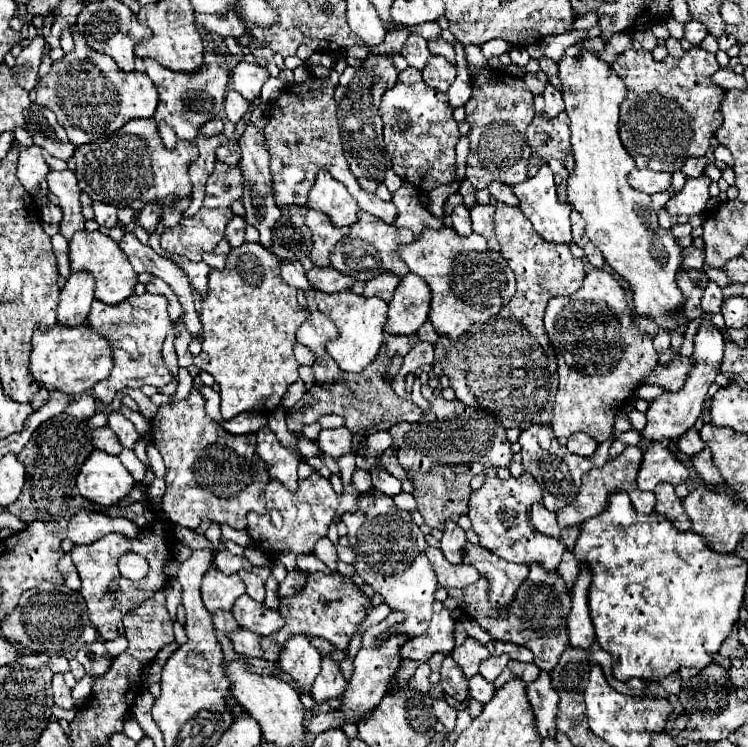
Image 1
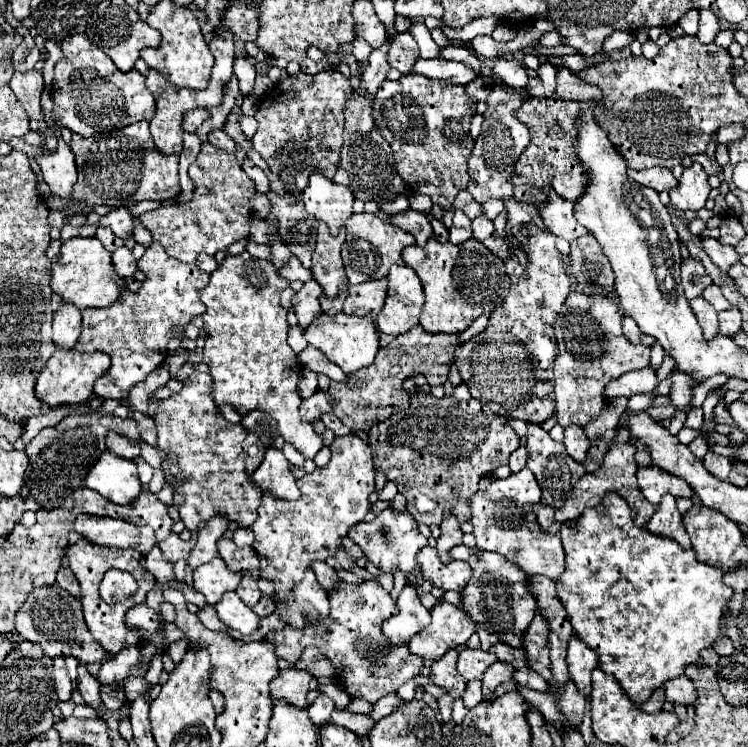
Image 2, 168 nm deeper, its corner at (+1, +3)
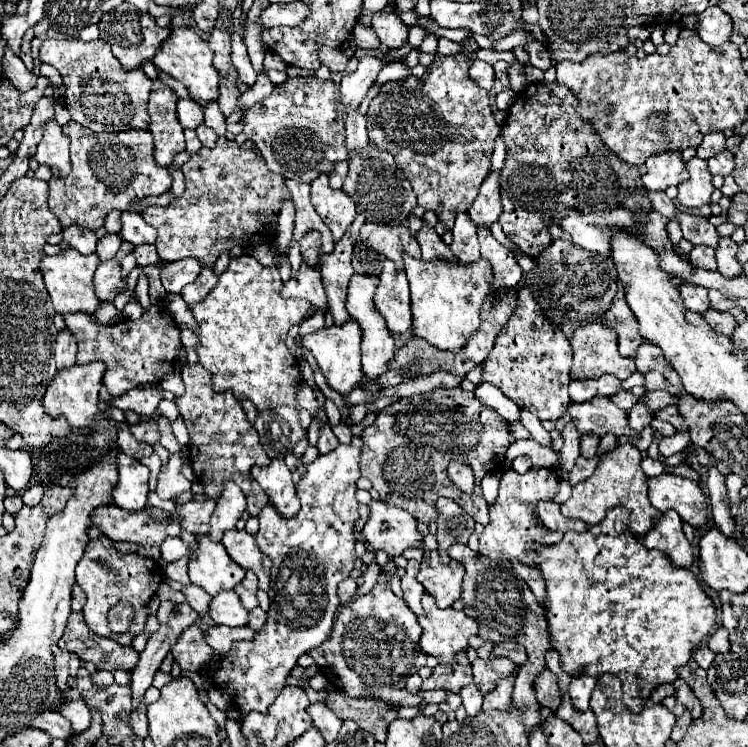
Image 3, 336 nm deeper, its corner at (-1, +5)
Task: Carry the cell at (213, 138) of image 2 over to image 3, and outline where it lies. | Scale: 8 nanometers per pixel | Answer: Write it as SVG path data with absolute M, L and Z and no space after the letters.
M200 125L196 129L196 133L198 133L198 139L202 141L202 145L206 145L206 147L212 147L216 143L216 139L218 139L218 135L214 133L214 129L210 129L206 125Z

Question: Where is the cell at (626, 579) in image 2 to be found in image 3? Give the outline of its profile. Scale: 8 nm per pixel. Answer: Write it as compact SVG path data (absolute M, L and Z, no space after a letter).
M616 505L606 513L604 521L588 527L584 533L564 533L560 543L540 549L538 565L548 591L544 611L550 645L560 653L564 671L576 675L588 669L586 673L594 677L602 673L620 677L624 689L622 701L630 711L638 713L652 689L676 681L678 669L692 659L698 643L714 633L716 607L690 569L676 569L664 553L644 547L642 541L630 533L623 522L629 515L626 507Z

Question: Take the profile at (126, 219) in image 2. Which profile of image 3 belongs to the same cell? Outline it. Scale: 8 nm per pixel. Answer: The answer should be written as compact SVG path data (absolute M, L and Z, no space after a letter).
M124 211L122 217L122 229L120 229L120 237L124 241L130 241L134 245L140 245L140 243L154 243L156 241L156 229L152 229L144 219L142 215L134 213L134 211Z

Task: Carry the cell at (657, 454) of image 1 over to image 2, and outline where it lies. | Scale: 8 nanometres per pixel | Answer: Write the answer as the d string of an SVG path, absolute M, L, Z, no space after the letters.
M642 467L638 469L638 485L642 495L652 503L658 505L662 495L670 493L674 497L694 497L694 491L684 479L676 479L674 475L654 467Z

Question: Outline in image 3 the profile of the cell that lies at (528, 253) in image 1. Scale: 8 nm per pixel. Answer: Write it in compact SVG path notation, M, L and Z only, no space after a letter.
M524 285L518 291L518 305L506 323L500 337L482 365L482 377L486 383L498 387L508 399L522 409L528 409L538 419L556 421L566 413L570 403L568 397L568 371L572 365L572 349L566 339L562 325L552 323L542 311L542 289Z

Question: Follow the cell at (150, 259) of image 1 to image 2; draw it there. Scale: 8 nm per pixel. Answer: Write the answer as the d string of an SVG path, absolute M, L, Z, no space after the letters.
M118 247L112 253L112 265L114 265L114 271L118 273L118 277L122 277L122 279L130 279L138 271L136 259L128 247Z

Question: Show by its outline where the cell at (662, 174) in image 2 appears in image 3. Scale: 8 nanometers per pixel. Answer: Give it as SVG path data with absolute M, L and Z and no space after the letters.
M680 153L650 155L644 165L648 171L642 175L642 183L648 191L664 191L670 185L680 185L688 179Z

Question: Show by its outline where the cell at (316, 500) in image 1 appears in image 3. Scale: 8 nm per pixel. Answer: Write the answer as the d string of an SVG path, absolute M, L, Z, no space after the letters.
M352 437L352 443L338 445L332 453L320 455L316 461L304 465L304 475L296 485L302 507L294 517L280 517L280 513L272 509L272 503L260 511L260 529L254 539L258 549L272 561L272 585L268 591L268 619L256 639L236 641L216 665L212 665L212 647L206 643L206 633L196 623L184 629L172 645L170 653L182 671L202 673L212 669L208 677L214 687L230 695L234 707L240 711L238 723L242 723L250 711L268 713L270 703L284 689L298 657L330 637L332 619L340 605L336 587L350 575L356 561L354 523L360 517L356 481L362 477L362 447L362 439Z

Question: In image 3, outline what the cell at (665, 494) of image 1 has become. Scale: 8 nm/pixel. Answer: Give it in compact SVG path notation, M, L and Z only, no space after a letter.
M672 511L662 513L662 517L654 525L654 529L644 535L642 543L648 549L656 547L656 549L664 551L672 559L672 563L678 567L690 567L692 565L694 549L682 531L680 517L676 517L676 513L672 513Z

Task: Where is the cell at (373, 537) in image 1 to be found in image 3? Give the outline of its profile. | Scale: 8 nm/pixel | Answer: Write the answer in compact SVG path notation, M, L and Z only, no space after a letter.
M372 501L370 507L372 513L362 529L362 535L376 551L396 557L406 549L422 549L422 533L416 527L416 519L408 511L388 507L382 501Z

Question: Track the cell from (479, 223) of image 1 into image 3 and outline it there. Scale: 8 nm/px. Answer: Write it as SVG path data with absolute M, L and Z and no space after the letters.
M478 227L478 241L480 241L482 257L488 259L494 267L492 285L496 289L498 287L516 287L522 277L522 269L516 263L512 251L508 247L504 247L502 243L498 243L486 227Z

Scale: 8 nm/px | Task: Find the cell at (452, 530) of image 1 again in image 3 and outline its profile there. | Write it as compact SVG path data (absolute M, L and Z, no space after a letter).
M440 497L436 501L436 509L438 509L438 553L442 557L444 563L450 561L448 557L448 547L454 543L468 543L468 537L474 533L474 519L460 507L456 505L452 499Z

